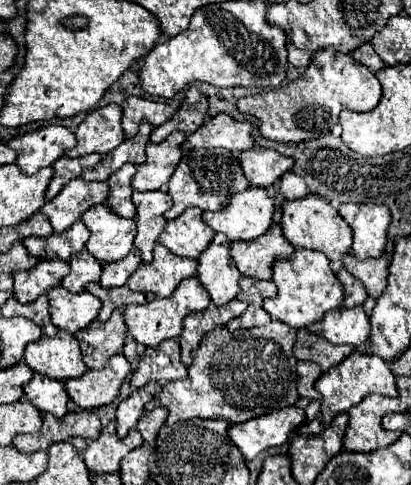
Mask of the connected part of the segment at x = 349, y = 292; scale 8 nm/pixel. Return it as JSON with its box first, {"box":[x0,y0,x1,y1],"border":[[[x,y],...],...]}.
{"box":[336,266,366,308],"border":[[[344,266],[336,272],[336,276],[338,276],[338,280],[342,282],[342,286],[344,286],[344,302],[342,302],[342,306],[344,308],[348,308],[348,306],[358,306],[358,304],[362,304],[364,300],[366,300],[366,288],[362,286],[362,282],[354,276],[354,274],[350,274]]]}

